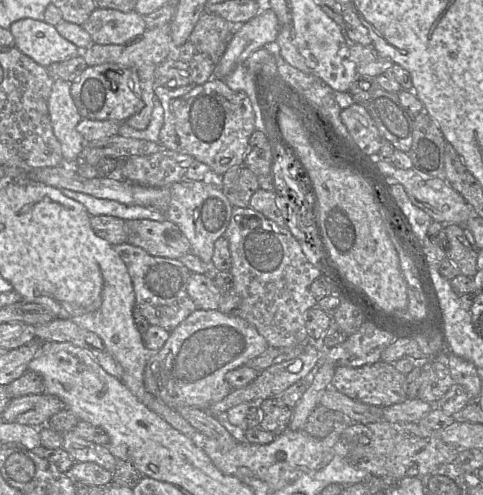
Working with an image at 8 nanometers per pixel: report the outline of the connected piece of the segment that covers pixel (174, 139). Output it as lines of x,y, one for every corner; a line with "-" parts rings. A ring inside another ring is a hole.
217,77
200,85
191,83
174,89
157,85
154,93
164,109
164,124
160,131
163,148
191,155
205,163
210,167
214,178
220,178
234,166
243,165
250,136
256,130
254,109
246,93
233,91
224,79

